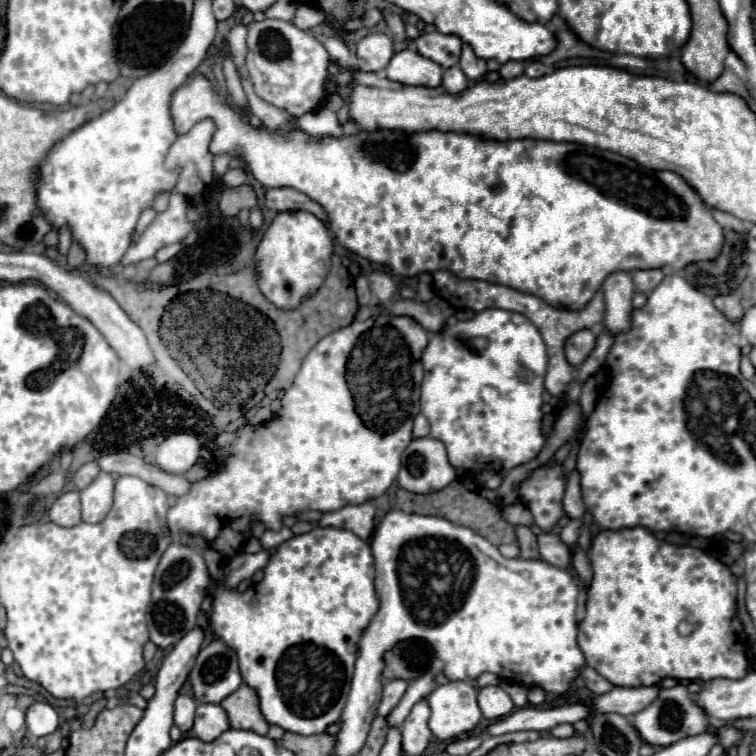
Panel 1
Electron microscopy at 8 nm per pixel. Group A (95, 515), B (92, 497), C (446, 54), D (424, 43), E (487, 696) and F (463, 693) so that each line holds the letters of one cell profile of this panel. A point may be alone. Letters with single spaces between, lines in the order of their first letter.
A B
C D
E
F

